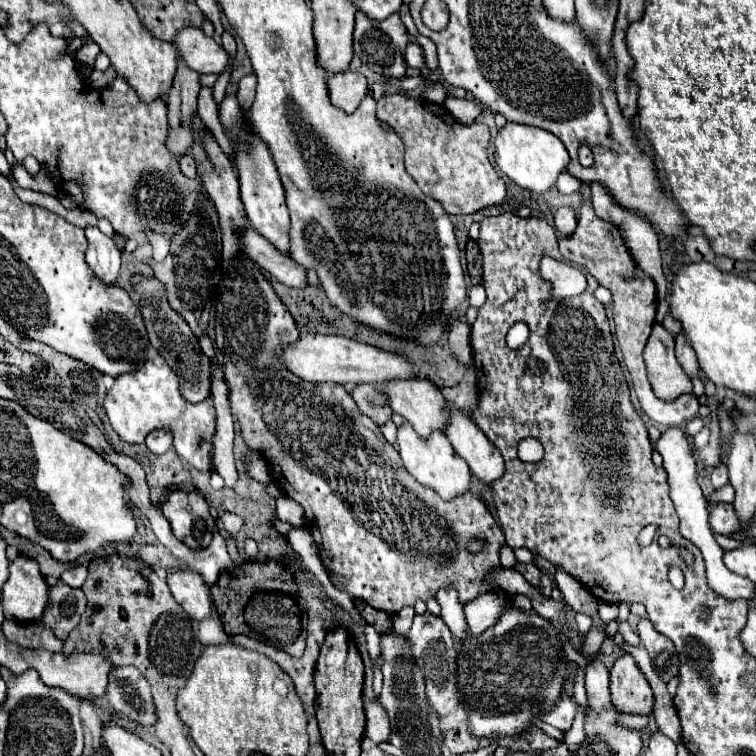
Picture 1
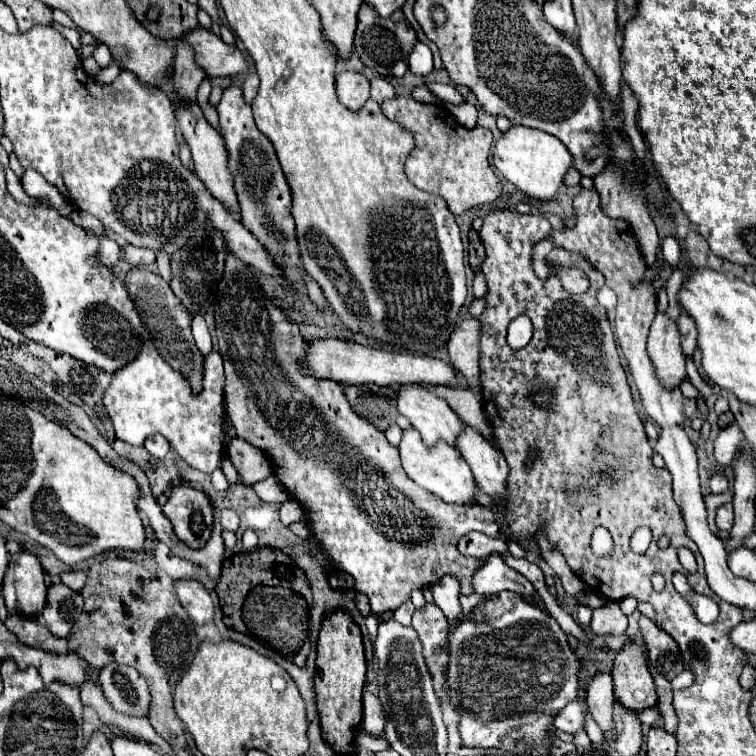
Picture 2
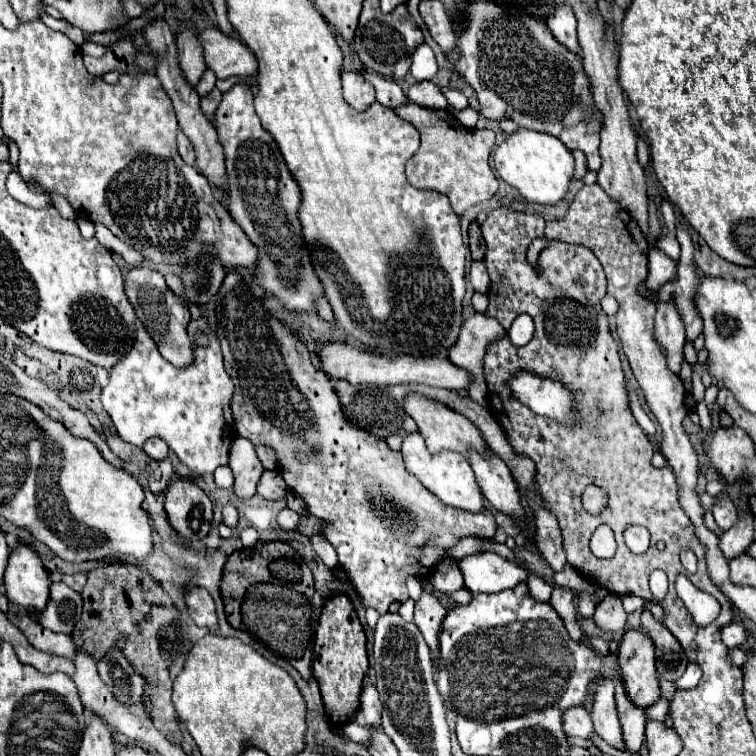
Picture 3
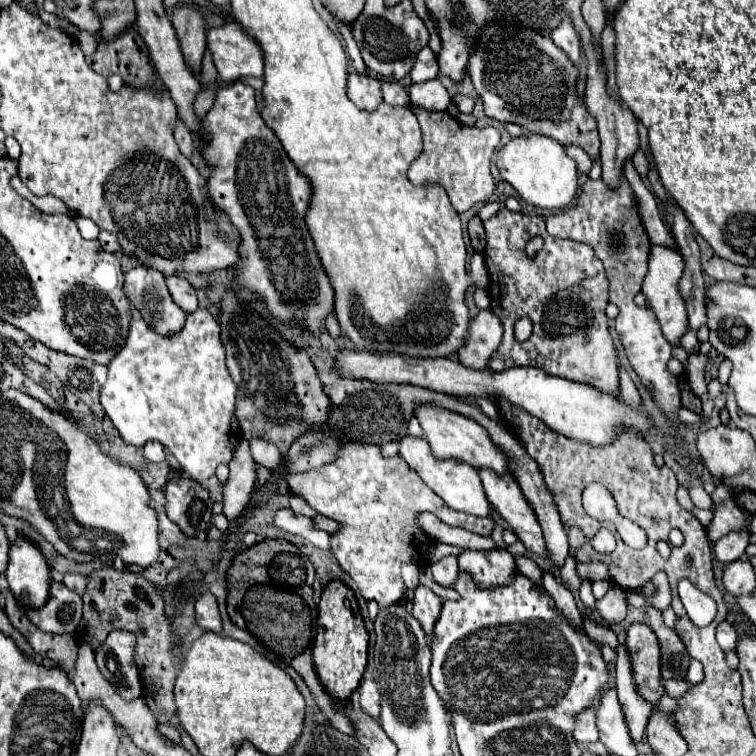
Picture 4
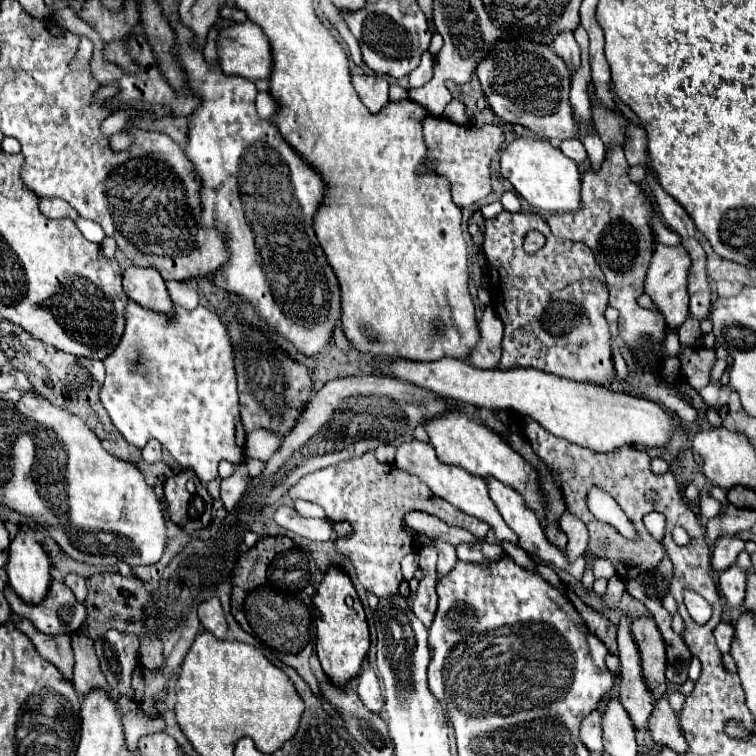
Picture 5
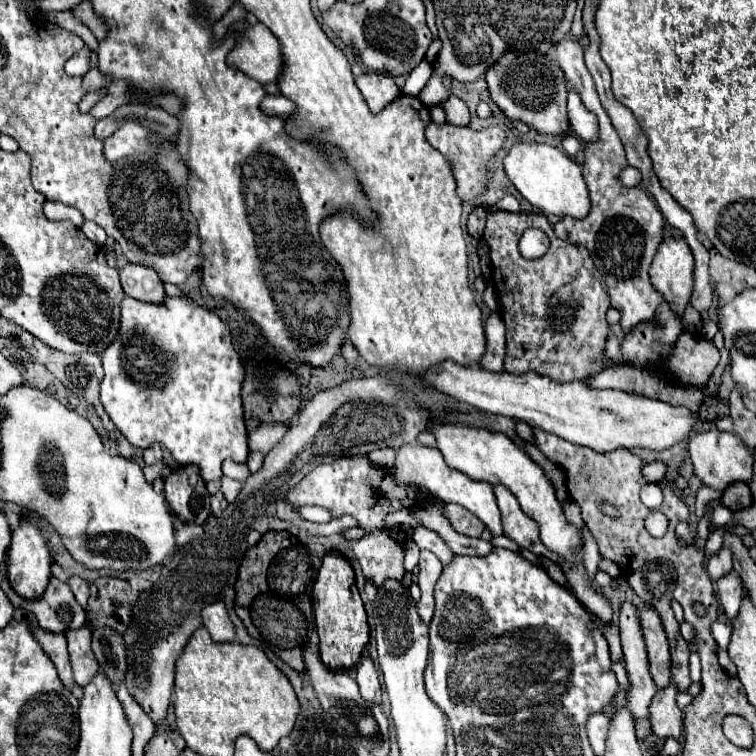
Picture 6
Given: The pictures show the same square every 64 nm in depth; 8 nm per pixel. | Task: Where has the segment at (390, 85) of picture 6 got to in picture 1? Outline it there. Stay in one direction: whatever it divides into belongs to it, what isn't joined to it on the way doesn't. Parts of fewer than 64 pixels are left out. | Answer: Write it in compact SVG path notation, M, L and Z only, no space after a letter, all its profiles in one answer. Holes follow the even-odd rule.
M350 70L340 74L328 74L328 90L332 104L340 106L344 112L350 114L368 94L368 82L364 74L356 74Z

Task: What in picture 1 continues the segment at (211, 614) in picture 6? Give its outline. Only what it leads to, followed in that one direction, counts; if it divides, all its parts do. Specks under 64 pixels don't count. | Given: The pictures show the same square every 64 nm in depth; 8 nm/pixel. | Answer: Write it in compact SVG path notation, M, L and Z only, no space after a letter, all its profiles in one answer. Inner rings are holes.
M168 568L168 586L176 602L184 608L184 612L194 620L204 620L210 616L212 598L206 582L194 570Z

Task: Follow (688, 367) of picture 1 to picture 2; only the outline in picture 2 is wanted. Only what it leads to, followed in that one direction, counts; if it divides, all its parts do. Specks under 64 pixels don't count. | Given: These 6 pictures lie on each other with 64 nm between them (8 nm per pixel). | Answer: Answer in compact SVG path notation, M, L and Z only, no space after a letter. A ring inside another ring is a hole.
M680 310L680 318L678 318L678 328L682 332L682 348L684 348L684 356L692 356L694 348L696 348L696 338L698 338L698 328L696 322L690 314L686 314L684 310Z

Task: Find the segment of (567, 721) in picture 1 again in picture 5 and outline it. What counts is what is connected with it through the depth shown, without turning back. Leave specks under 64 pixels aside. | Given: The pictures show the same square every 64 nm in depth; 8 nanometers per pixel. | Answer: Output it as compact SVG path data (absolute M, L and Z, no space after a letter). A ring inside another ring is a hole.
M594 710L592 714L588 714L584 718L582 728L580 728L580 738L584 744L588 744L588 750L604 752L604 746L602 746L602 712Z

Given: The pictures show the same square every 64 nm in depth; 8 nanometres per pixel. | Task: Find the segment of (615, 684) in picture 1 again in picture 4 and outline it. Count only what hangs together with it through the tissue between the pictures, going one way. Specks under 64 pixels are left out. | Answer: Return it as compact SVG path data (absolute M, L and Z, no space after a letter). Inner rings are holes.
M634 622L626 632L626 646L632 654L632 668L636 674L636 686L640 694L656 704L662 694L662 674L660 674L660 642L648 624Z

